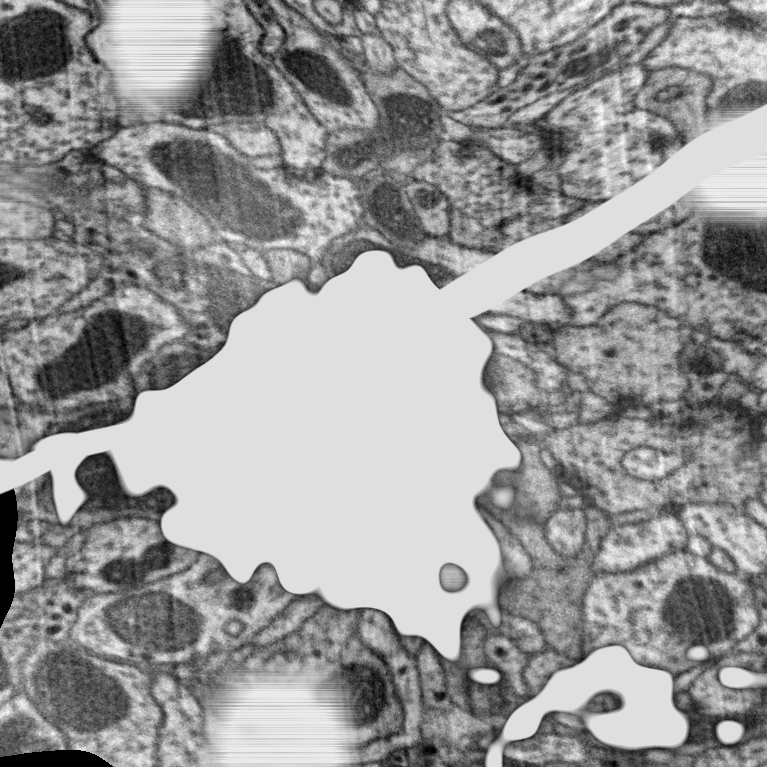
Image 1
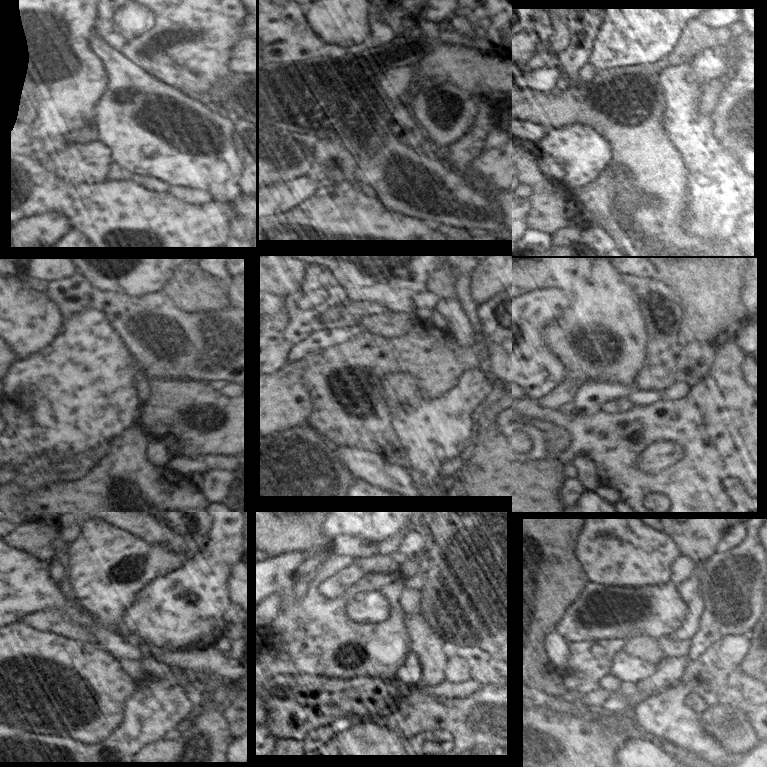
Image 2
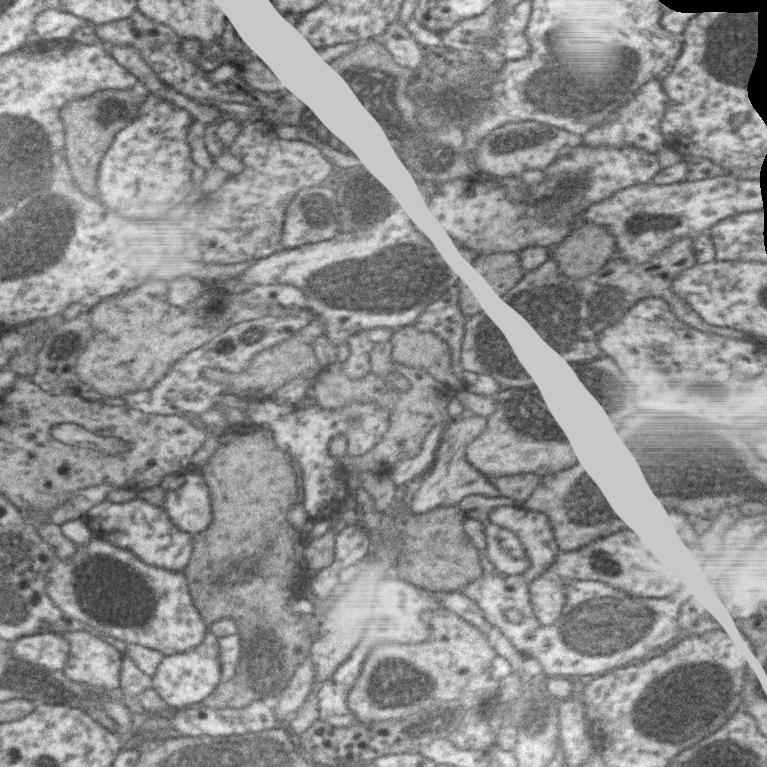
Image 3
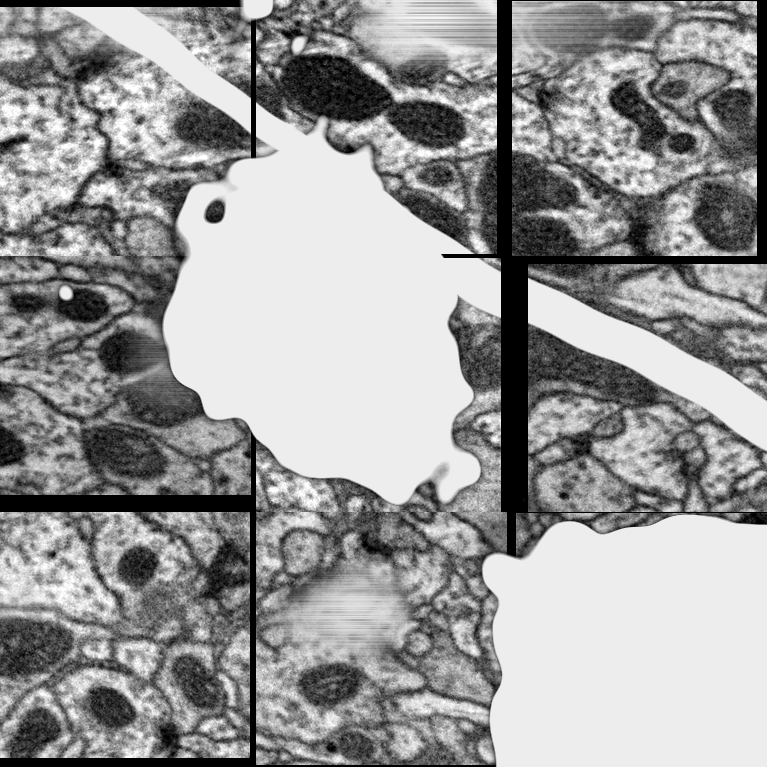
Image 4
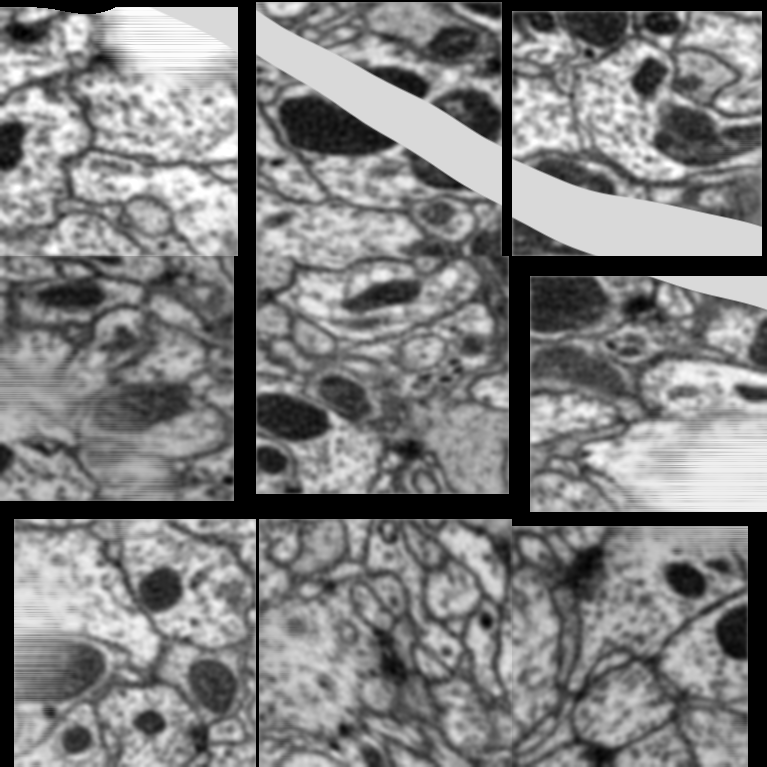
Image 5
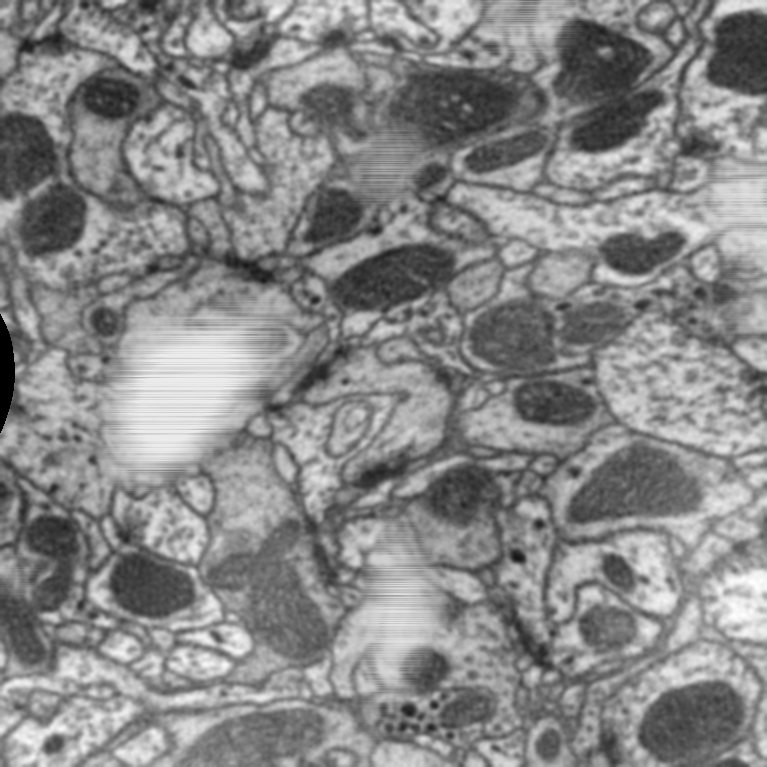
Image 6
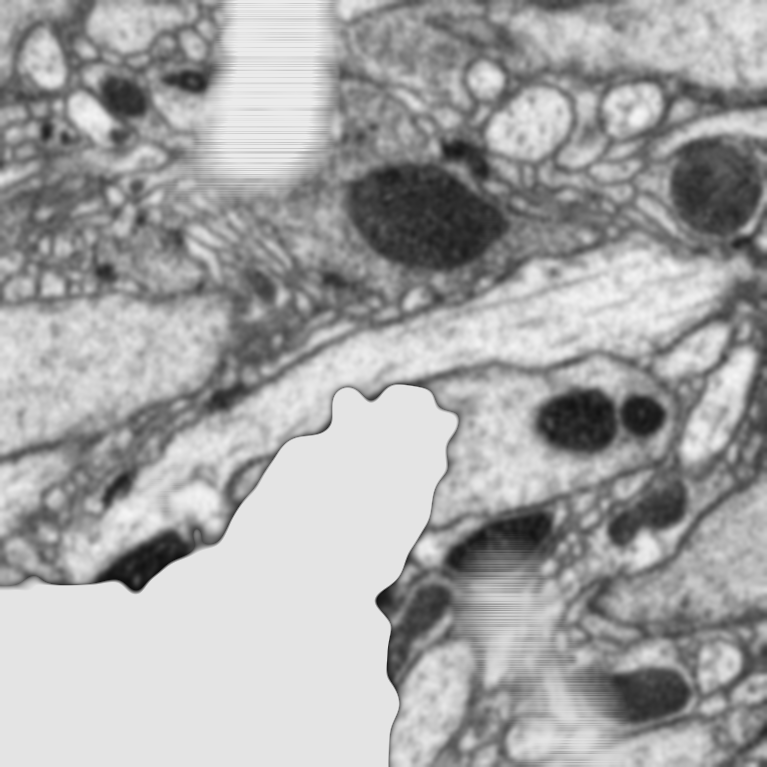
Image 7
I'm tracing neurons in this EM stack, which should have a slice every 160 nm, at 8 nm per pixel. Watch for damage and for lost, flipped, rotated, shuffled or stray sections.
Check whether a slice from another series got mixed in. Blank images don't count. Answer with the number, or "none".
7

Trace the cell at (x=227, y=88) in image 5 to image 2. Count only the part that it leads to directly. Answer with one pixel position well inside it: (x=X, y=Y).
(x=199, y=17)

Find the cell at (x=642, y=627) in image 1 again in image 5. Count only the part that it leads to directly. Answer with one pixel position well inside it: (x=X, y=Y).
(x=656, y=573)

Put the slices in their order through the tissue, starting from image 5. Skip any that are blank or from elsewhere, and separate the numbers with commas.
5, 4, 1, 3, 6, 2

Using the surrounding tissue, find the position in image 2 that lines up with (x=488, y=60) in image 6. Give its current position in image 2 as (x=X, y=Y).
(x=290, y=51)

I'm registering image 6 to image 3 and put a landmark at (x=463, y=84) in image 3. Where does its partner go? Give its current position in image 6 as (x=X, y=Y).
(x=448, y=97)

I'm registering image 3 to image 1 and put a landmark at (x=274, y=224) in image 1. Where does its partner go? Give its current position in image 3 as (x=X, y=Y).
(x=505, y=231)

